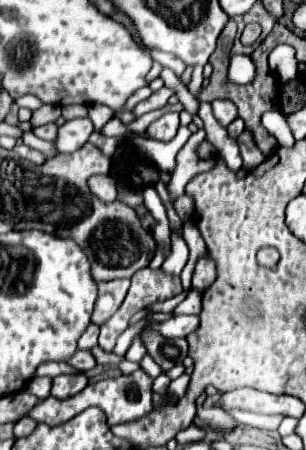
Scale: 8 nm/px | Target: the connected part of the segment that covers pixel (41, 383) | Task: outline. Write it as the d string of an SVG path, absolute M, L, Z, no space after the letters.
M31 378L31 380L25 384L23 392L35 394L37 398L45 400L45 398L51 396L51 378Z

